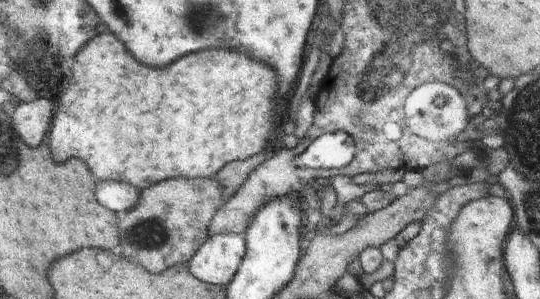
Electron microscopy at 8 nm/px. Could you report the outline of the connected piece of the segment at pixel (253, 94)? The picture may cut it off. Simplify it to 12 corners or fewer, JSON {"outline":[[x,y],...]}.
{"outline":[[237,50],[70,61],[53,160],[135,188],[214,178],[278,129],[276,72]]}

